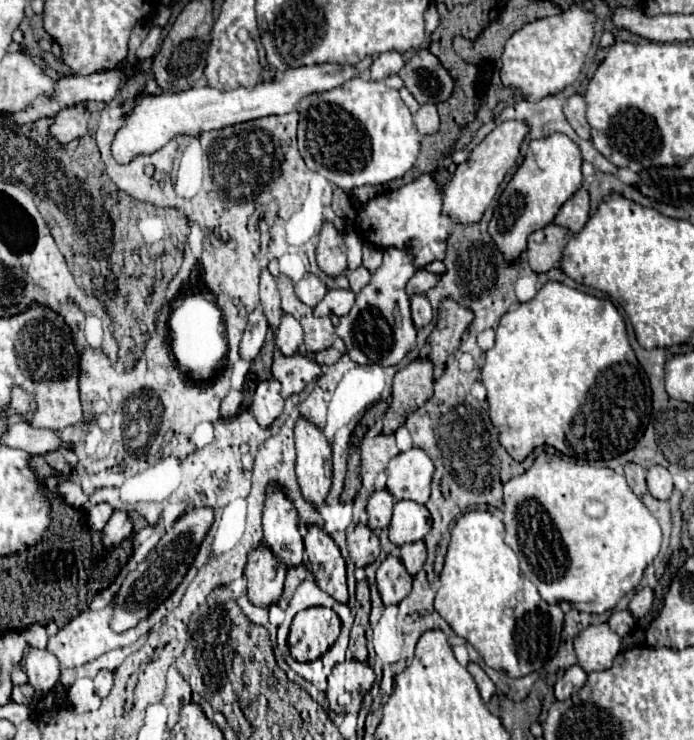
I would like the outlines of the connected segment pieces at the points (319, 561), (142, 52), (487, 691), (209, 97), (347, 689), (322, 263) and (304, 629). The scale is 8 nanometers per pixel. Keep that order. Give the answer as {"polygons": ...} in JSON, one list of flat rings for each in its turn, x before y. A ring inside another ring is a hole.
{"polygons":[[[310,526,304,536,304,552,318,588,322,588,322,592,330,594,334,600,346,604,346,566,334,540,322,528]],[[150,28,150,32,148,32,148,36,146,36,146,40,140,44,140,48,138,48,138,52,136,52,136,56,138,56,138,60,142,62,142,60,146,60,146,58,152,58,154,54,156,54,156,50,158,50,158,44,160,44,160,34,162,34,162,30,160,28]],[[470,662,470,664,468,664,468,672,474,676,474,680,476,680,476,684,478,684,478,690,480,690,482,700,484,700,484,702,488,702,488,700,492,698,492,694,496,692,494,682,492,682,492,680,486,676,486,672,484,672,478,664,474,664,474,662]],[[318,64,318,66,288,68,286,72,276,74,272,82,258,84,254,90,236,88,230,92,220,92,220,90,202,86,202,88,190,88,186,92,176,92,176,94,166,94,166,92,142,94,140,102,132,106,132,110,126,114,126,124,116,132,114,144,110,150,118,164,128,164,130,160,134,160,134,156,156,152,158,148,166,146,170,140,184,134,200,136,202,132,208,132,208,130,222,130,222,128,250,122,256,118,292,112,298,106,302,96,312,92,332,90,354,76,358,76,358,70,354,66]],[[346,658,336,664,328,676,326,698,334,714,356,714,366,692,374,684,374,672,368,664]],[[324,222,322,226,320,242,316,248,316,262,318,262,318,268,330,278,338,278,346,272,344,240,342,240,342,234,330,222]],[[314,606,298,612,290,624,288,648,294,660,310,662,326,654,340,634,340,620,334,610]]]}

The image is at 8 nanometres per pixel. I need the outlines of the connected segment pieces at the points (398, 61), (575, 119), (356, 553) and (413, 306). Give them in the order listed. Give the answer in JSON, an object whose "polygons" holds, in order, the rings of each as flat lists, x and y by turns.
{"polygons":[[[384,52,378,58,374,58,370,66,370,78,384,80,390,74,398,74,402,66,404,66,404,58,398,52]],[[572,94,566,102,564,102,564,116,570,122,570,126,576,130,576,134,584,140,590,140,590,124,584,116,586,112,586,102,580,94]],[[358,524,348,534,348,552,350,552,350,560,356,564,356,568,364,568,378,558,380,542,368,526]],[[416,294,410,298,410,310,412,310,412,320,414,320,416,328,426,326,434,316,432,306,424,294]]]}

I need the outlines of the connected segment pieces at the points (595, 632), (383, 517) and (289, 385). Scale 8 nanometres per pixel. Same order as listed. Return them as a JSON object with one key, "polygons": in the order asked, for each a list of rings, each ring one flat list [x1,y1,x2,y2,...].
{"polygons":[[[606,622,592,624,574,636,574,652,584,672,608,670,620,652,620,636,612,632]],[[378,490,368,498,368,526,372,530,376,528,386,528,392,518,392,494,388,490]],[[280,352,274,354,272,374,282,384,284,398,302,392,308,382,320,376,320,372,322,372,320,364,310,360,306,354,294,354,294,356,282,356]]]}

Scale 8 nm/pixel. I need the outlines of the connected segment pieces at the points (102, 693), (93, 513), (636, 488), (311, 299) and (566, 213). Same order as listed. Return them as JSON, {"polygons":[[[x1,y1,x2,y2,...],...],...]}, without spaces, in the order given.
{"polygons":[[[100,670,98,676,94,678,94,690,100,698,106,698,112,688,112,672,110,670]],[[96,504,92,508,88,508,88,524,94,528,94,530,102,530,110,518,114,510,108,506,108,504]],[[628,462,624,466,624,476,626,476,626,482,636,496,644,496,648,492,646,490,646,470,640,464]],[[304,274,304,278,294,284,294,292,306,306,316,306,324,298,328,288,318,276]],[[580,188,556,214,554,222,566,228,570,234,578,234,590,216,590,198,584,188]]]}

